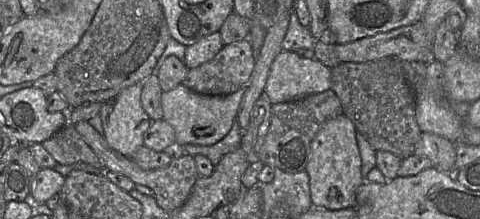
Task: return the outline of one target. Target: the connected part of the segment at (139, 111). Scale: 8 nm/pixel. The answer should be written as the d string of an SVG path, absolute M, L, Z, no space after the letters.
M142 83L122 90L113 100L104 103L99 112L103 126L103 137L107 144L119 154L131 158L132 154L144 145L143 135L152 120L141 104Z

